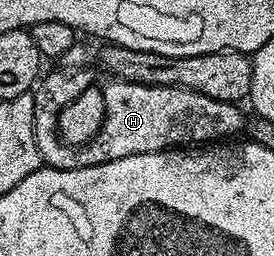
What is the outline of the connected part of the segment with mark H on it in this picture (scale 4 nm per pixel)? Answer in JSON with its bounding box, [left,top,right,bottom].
[32,70,242,170]

